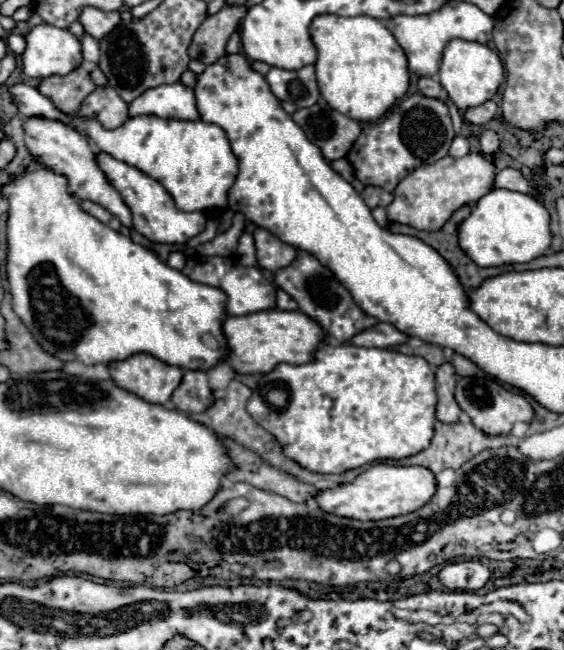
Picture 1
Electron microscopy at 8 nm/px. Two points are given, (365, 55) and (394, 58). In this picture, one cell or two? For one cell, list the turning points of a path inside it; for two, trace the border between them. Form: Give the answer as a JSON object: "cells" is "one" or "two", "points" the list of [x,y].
{"cells":"one","points":[[390,57]]}

